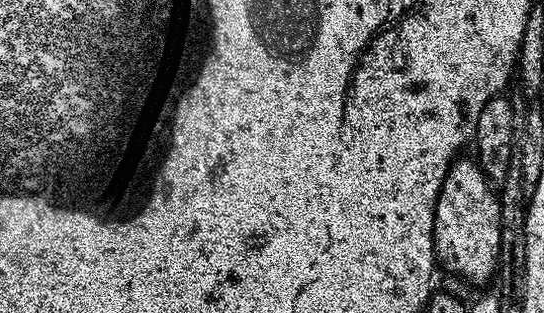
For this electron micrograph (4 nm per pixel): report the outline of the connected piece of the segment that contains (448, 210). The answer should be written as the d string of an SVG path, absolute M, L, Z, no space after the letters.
M458 157L453 163L437 197L433 217L433 253L436 261L450 270L450 275L477 287L492 278L494 281L499 270L501 200L476 161L465 157Z

